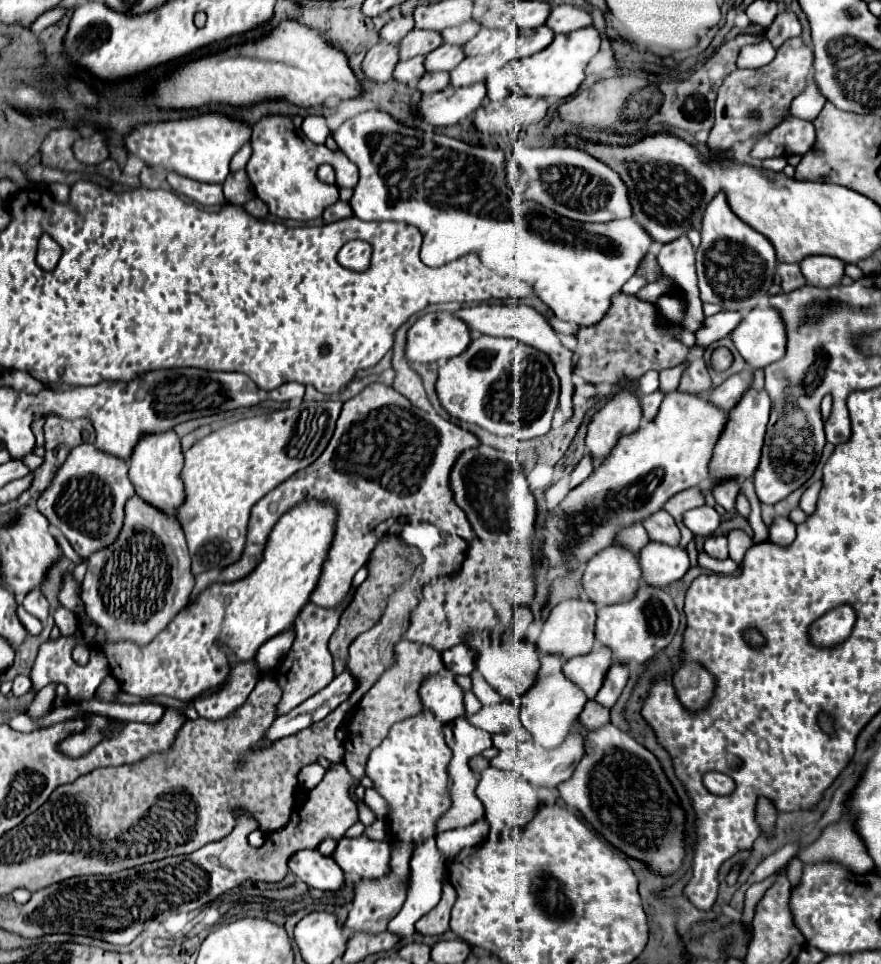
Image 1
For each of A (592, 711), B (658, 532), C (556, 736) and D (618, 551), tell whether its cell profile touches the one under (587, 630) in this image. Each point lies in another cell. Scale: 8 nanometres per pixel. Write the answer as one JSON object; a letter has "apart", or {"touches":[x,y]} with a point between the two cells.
{"A":"apart","B":"apart","C":{"touches":[553,653]},"D":{"touches":[591,601]}}

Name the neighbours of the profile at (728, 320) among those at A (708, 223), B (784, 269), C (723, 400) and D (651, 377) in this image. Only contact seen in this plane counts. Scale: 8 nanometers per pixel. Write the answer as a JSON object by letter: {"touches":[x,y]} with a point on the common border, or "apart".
{"A":{"touches":[733,310]},"B":"apart","C":"apart","D":"apart"}

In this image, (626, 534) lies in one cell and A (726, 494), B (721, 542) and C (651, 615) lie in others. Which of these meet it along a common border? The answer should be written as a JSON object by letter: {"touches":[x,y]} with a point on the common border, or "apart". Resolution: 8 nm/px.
{"A":"apart","B":"apart","C":"apart"}

